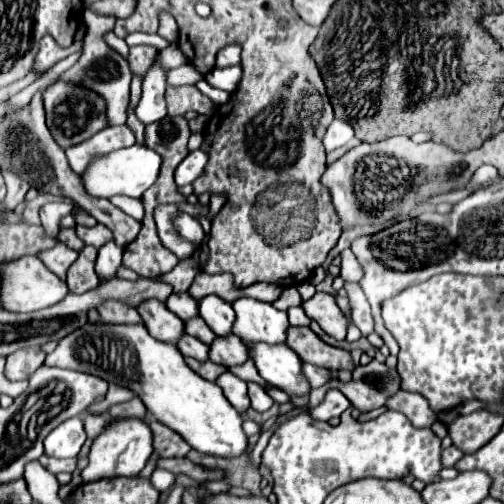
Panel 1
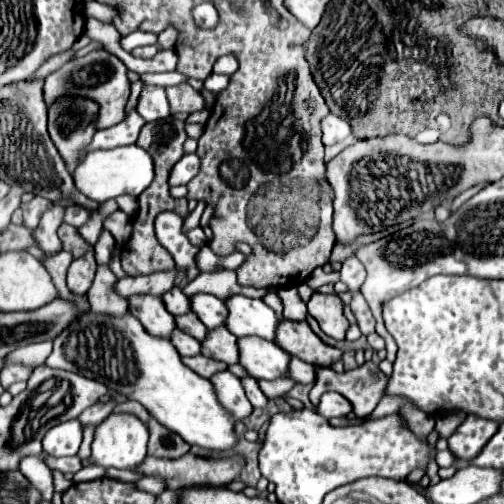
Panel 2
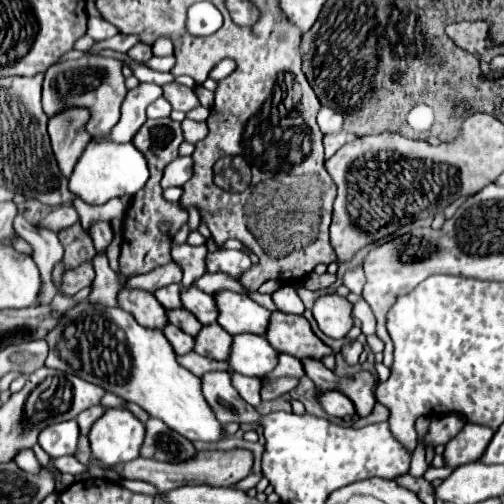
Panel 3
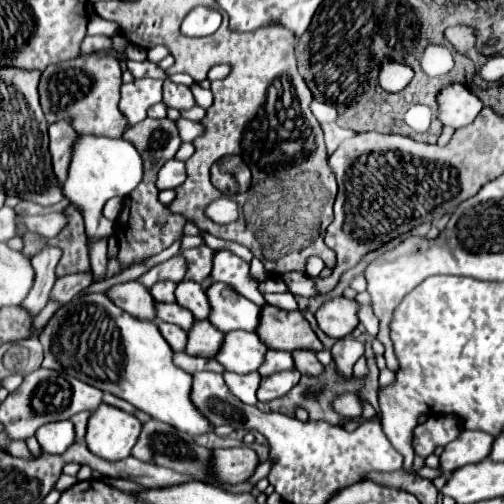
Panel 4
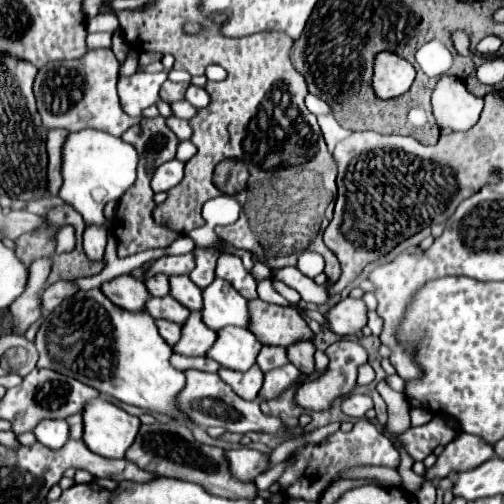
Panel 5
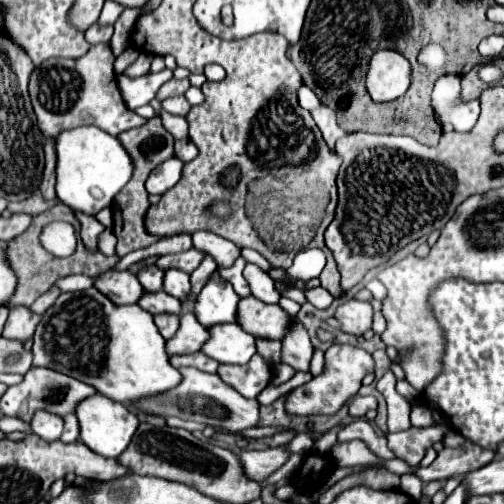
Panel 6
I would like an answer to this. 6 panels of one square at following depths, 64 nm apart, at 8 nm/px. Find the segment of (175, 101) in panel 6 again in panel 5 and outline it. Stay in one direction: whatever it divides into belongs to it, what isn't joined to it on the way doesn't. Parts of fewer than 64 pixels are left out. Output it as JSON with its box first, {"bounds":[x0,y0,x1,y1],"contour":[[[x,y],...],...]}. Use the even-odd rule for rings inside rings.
{"bounds":[172,100,198,120],"contour":[[[184,100],[172,104],[172,110],[174,110],[174,116],[184,118],[184,120],[190,120],[190,118],[194,118],[194,116],[198,114],[198,108],[194,108],[192,104],[188,104],[188,102],[184,102]]]}

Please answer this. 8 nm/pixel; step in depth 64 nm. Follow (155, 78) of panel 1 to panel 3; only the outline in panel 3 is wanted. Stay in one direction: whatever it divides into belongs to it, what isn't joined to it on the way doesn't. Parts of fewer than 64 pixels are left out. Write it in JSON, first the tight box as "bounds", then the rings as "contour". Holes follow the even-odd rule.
{"bounds":[146,96,170,118],"contour":[[[160,96],[158,100],[154,100],[148,108],[146,108],[146,116],[148,118],[166,118],[166,116],[170,116],[170,104],[168,104],[168,100],[164,98],[164,96]]]}

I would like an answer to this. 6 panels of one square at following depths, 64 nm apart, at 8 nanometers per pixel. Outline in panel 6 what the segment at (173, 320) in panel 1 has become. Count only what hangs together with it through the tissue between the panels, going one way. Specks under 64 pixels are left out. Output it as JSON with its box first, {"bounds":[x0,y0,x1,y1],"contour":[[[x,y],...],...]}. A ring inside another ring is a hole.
{"bounds":[94,272,144,304],"contour":[[[104,272],[94,286],[108,296],[114,304],[138,304],[140,296],[144,296],[144,288],[138,278],[130,272]]]}

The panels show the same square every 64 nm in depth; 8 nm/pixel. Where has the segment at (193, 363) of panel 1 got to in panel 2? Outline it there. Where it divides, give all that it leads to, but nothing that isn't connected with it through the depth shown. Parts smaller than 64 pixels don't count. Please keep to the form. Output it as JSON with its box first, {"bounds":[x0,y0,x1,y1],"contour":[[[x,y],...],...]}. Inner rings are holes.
{"bounds":[182,356,226,378],"contour":[[[192,356],[192,358],[182,358],[182,362],[192,368],[196,374],[200,374],[202,378],[212,378],[216,372],[226,370],[226,364],[220,364],[216,360],[210,360],[206,356]]]}

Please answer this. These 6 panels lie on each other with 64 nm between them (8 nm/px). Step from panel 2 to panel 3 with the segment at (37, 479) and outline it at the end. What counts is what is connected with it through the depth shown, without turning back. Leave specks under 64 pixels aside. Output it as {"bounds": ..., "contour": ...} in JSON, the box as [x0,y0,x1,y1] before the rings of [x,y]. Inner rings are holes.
{"bounds":[14,450,42,474],"contour":[[[22,450],[22,452],[14,458],[14,462],[16,462],[22,470],[32,472],[32,474],[40,474],[40,470],[42,470],[42,464],[38,462],[38,458],[34,456],[32,450]]]}

